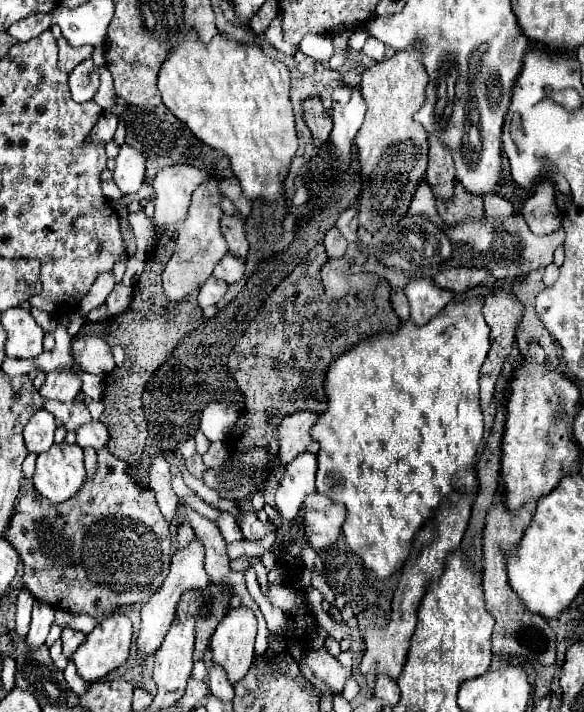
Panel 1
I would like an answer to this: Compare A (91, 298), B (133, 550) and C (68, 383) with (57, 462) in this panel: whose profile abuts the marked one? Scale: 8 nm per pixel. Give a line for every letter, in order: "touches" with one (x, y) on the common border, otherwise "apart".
A: apart
B: touches (61, 501)
C: apart

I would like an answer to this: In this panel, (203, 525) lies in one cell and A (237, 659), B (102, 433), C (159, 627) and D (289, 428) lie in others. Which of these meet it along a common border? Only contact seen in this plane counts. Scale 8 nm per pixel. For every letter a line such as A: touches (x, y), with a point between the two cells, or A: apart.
A: touches (255, 624)
B: apart
C: touches (203, 559)
D: apart

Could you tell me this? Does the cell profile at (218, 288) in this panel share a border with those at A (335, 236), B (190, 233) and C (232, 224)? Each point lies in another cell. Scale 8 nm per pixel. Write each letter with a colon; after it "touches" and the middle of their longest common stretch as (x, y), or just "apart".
A: apart
B: touches (205, 281)
C: apart

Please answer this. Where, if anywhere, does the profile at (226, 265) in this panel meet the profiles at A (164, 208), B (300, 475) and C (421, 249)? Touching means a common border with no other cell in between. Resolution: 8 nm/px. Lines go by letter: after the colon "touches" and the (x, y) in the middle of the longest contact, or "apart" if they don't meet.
A: apart
B: apart
C: apart

